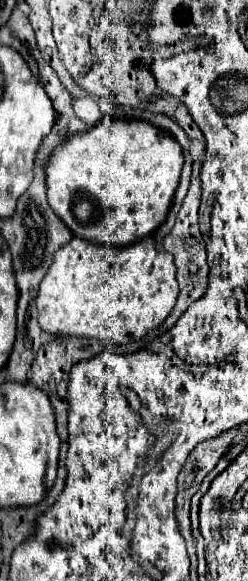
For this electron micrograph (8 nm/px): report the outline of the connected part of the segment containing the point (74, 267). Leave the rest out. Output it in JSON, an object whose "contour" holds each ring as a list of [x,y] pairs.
{"contour":[[[152,237],[126,247],[72,239],[50,265],[36,297],[38,323],[52,335],[76,335],[126,345],[158,329],[178,301],[174,257]]]}

